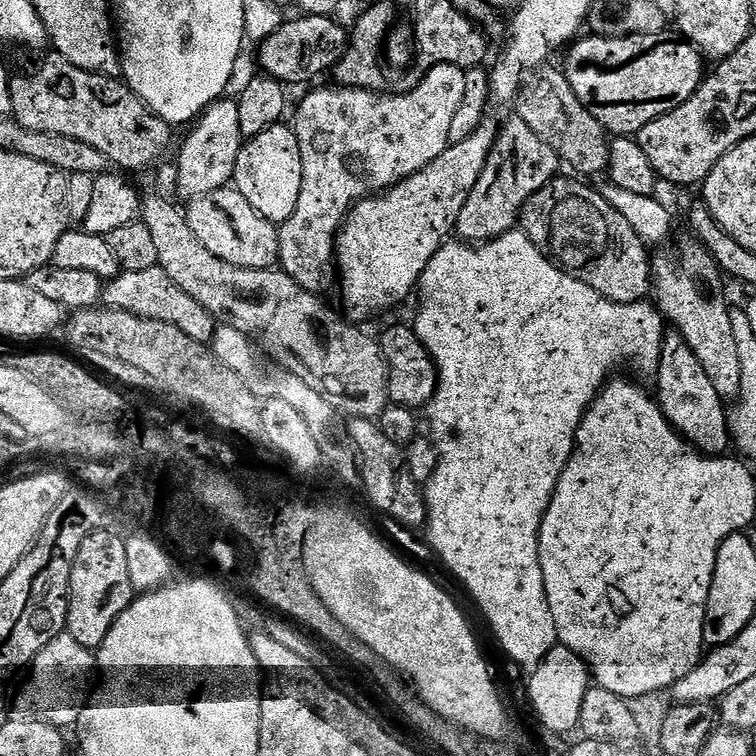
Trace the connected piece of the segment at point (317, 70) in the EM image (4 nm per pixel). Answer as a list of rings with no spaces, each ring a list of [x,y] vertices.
[[[297,15],[297,20],[284,22],[269,37],[260,41],[260,69],[263,75],[279,80],[285,86],[291,84],[311,85],[315,76],[331,69],[340,61],[340,55],[348,43],[348,32],[335,24],[332,16]]]

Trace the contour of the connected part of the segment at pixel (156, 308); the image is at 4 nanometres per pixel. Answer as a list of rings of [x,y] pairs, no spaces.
[[[159,266],[150,270],[121,271],[119,276],[104,284],[102,304],[106,308],[117,308],[120,312],[140,316],[143,320],[157,320],[170,326],[178,326],[182,334],[201,342],[211,341],[213,337],[212,316],[202,306],[198,306],[198,302],[194,302],[190,294],[174,286],[174,282],[170,282],[168,275]]]

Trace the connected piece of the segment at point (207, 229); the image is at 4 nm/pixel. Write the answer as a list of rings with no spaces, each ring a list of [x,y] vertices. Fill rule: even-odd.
[[[235,187],[216,188],[199,200],[187,201],[186,219],[194,238],[198,238],[198,242],[202,242],[210,254],[233,266],[271,269],[280,259],[280,233],[277,225],[262,218],[262,214],[258,214]]]

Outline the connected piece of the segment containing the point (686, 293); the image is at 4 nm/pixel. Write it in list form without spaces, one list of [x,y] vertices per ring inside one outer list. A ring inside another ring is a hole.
[[[689,244],[689,248],[681,250],[680,256],[660,256],[657,260],[655,257],[651,291],[651,295],[656,296],[654,307],[686,340],[686,346],[694,350],[694,358],[702,362],[702,370],[706,370],[706,378],[710,378],[714,390],[718,390],[724,401],[732,402],[739,397],[742,384],[742,358],[738,358],[738,342],[734,342],[732,312],[722,297],[708,292],[708,284],[722,280],[716,263],[699,244]]]

